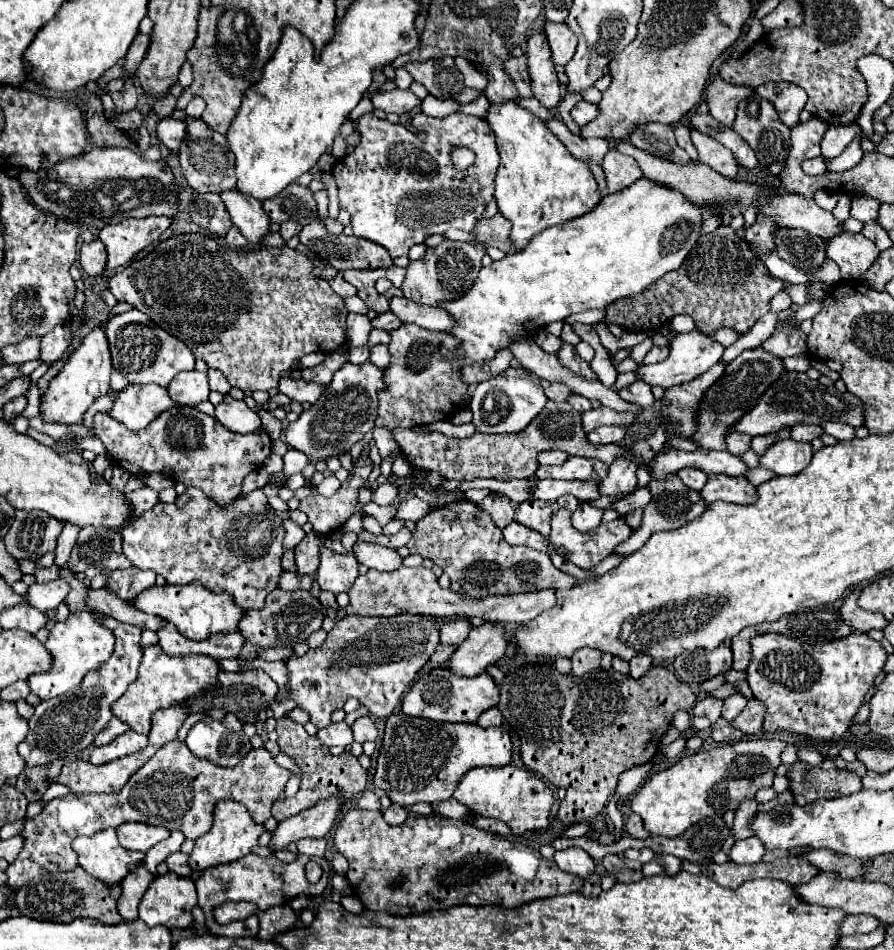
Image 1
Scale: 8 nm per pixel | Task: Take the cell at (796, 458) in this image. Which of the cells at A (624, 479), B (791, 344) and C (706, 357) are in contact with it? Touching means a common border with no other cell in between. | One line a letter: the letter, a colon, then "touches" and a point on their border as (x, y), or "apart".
A: apart
B: apart
C: apart

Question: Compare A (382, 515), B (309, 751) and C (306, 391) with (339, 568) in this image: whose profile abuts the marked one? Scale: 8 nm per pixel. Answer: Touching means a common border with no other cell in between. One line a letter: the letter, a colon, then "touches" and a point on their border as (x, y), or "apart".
A: apart
B: apart
C: apart

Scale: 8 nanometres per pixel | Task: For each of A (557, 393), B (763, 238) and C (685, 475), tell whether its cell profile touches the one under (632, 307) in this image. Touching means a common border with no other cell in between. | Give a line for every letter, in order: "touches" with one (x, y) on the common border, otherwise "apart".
A: apart
B: touches (750, 245)
C: apart

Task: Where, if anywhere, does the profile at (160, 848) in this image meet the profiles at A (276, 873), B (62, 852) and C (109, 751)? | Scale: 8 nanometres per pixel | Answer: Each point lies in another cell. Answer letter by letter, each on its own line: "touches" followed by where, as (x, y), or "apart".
A: apart
B: touches (180, 831)
C: apart

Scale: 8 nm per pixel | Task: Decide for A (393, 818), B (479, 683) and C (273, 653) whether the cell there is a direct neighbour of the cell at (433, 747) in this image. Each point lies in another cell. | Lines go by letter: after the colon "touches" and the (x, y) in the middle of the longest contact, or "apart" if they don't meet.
A: touches (400, 804)
B: touches (438, 720)
C: apart

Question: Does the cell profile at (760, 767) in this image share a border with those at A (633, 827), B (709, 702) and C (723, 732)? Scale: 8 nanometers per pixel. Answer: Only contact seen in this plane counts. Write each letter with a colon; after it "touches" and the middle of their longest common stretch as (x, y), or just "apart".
A: touches (642, 822)
B: apart
C: touches (733, 741)

